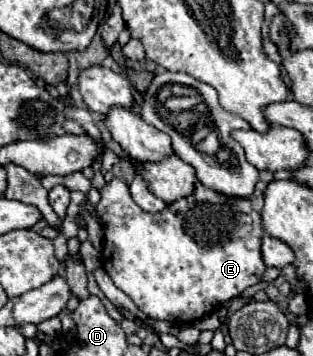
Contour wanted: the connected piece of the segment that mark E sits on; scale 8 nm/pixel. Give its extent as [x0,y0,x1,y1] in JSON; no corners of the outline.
[94,178,266,324]

